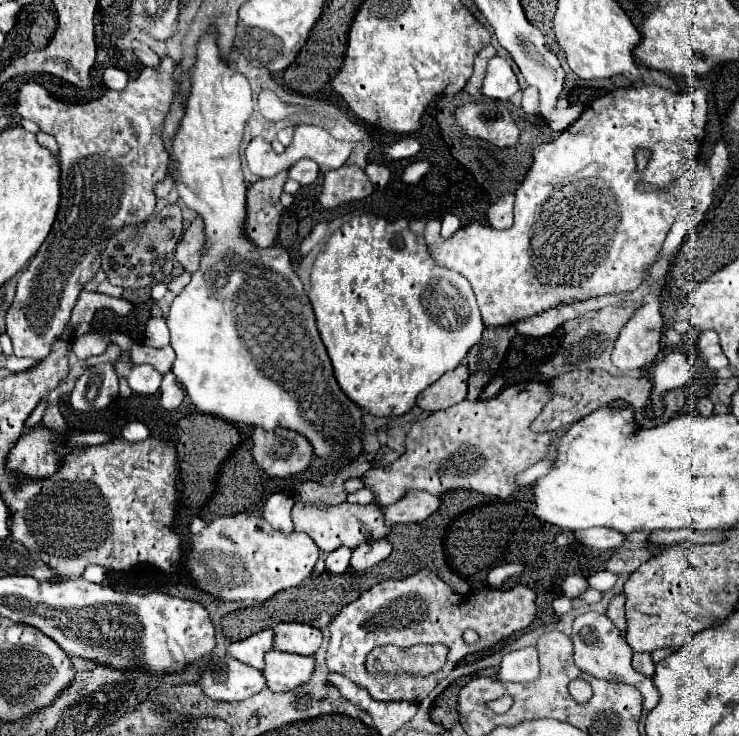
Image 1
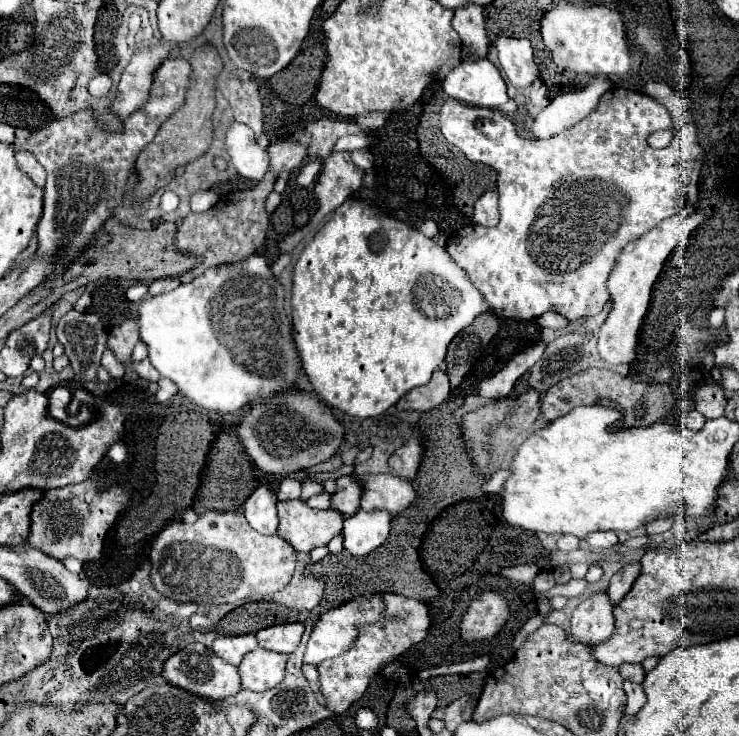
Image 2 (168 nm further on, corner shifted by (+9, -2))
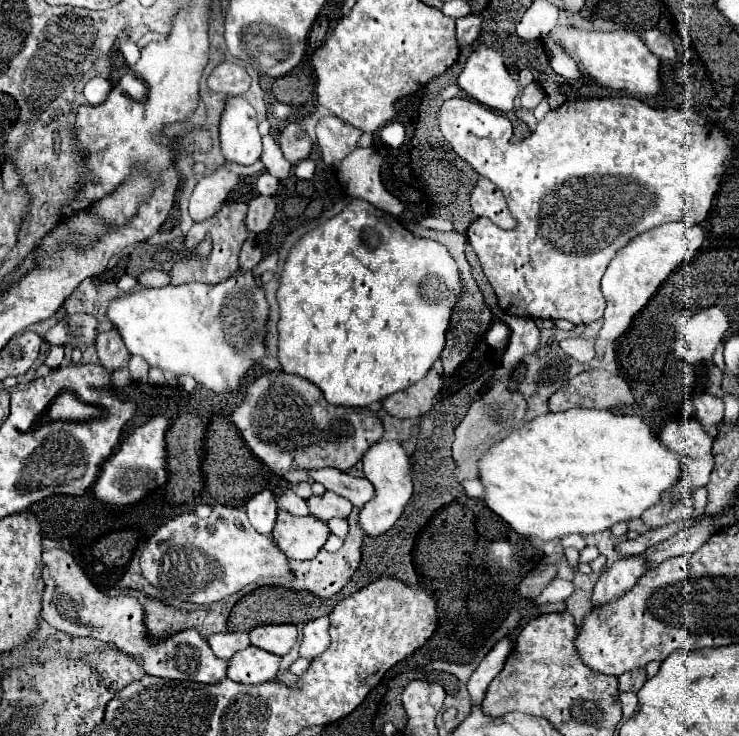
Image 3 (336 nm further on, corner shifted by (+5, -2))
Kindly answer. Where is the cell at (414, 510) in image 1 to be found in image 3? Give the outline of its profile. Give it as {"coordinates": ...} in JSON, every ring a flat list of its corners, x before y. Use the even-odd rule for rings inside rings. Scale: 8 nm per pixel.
{"coordinates":[[336,468,312,470,310,478,314,482,324,484,328,490,348,498,356,508,362,508,368,500,374,498,374,486,370,484,370,480,360,478,360,476,352,476,348,472,336,470]]}

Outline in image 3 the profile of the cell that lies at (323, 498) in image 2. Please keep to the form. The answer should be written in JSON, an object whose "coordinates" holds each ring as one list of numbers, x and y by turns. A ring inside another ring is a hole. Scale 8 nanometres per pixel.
{"coordinates":[[286,490,278,498,278,508,284,508,284,510,288,510,292,514,298,514,298,516,308,516,310,514,306,500,302,500,300,496,296,496,292,490]]}

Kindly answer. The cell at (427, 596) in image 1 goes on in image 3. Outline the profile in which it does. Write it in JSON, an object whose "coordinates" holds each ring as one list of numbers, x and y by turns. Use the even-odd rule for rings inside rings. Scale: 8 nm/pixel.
{"coordinates":[[328,616,324,618,316,618,312,622,306,624,304,628,304,640,300,646,300,656,314,660,316,656,320,656,328,646,330,646,330,634,328,634]]}

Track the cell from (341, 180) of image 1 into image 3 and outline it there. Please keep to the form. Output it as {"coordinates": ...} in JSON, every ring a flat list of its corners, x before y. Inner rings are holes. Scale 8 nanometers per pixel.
{"coordinates":[[326,116,318,122,316,134,324,164,330,168,338,168,348,152,356,150,356,142,362,136,362,130,354,128,338,116]]}

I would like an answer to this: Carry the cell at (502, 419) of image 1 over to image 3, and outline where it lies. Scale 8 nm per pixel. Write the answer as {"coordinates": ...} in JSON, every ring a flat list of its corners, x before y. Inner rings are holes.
{"coordinates":[[326,492,322,496,310,496,308,498,308,508,310,514,328,522,330,518,348,518,348,514,352,512,352,504,350,500,338,496,336,492]]}

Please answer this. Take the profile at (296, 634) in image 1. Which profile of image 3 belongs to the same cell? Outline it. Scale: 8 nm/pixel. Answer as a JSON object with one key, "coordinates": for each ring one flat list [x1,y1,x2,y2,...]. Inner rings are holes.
{"coordinates":[[270,624,270,626,258,626,250,630,250,642,266,652,284,656,290,652,290,648,296,644,298,630,292,624]]}

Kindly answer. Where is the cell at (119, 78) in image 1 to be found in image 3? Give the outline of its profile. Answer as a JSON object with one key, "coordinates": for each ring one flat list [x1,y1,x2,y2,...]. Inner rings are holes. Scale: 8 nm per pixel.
{"coordinates":[[94,76,86,82,84,86,84,96,90,104,102,104,106,100,106,96,110,94,112,90,112,84,106,80,106,78,100,78,100,76]]}

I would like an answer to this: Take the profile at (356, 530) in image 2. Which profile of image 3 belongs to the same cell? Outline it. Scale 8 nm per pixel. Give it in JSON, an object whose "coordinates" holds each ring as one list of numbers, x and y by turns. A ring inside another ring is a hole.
{"coordinates":[[382,440,368,448,362,462,364,462,364,476,374,484,376,496,360,510,358,526,362,528,362,532,366,532,366,536,380,538,396,524,396,520,404,512,406,502,410,500,410,490,412,490,410,460,408,460,406,450,396,440]]}

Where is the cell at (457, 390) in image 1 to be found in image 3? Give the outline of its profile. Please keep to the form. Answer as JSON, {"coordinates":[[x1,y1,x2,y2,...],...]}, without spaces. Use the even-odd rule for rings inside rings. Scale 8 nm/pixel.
{"coordinates":[[430,370,426,378,422,378,420,382,382,400,382,406,388,414,396,418,424,416,434,406,434,398,440,394,442,388,444,388,442,376,436,370]]}

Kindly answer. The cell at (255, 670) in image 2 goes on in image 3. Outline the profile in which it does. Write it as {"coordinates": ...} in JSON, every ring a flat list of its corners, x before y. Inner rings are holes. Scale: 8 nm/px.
{"coordinates":[[248,646,230,660,228,678,238,684,264,684,276,678,280,662,280,656,274,656,256,646]]}

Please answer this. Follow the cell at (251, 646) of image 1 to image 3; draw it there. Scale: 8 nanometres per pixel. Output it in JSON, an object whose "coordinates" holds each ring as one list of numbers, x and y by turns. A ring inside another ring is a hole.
{"coordinates":[[224,632,224,634,212,634,212,636,208,636,208,644,210,644,212,652,218,658,230,660,236,652,248,648,250,640,248,640,246,632]]}

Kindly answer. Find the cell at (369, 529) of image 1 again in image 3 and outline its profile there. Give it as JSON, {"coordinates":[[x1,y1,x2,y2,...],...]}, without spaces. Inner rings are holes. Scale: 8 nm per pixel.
{"coordinates":[[286,510,278,512,272,538,278,548,292,560,314,558,330,536,326,522,314,516,294,516]]}

